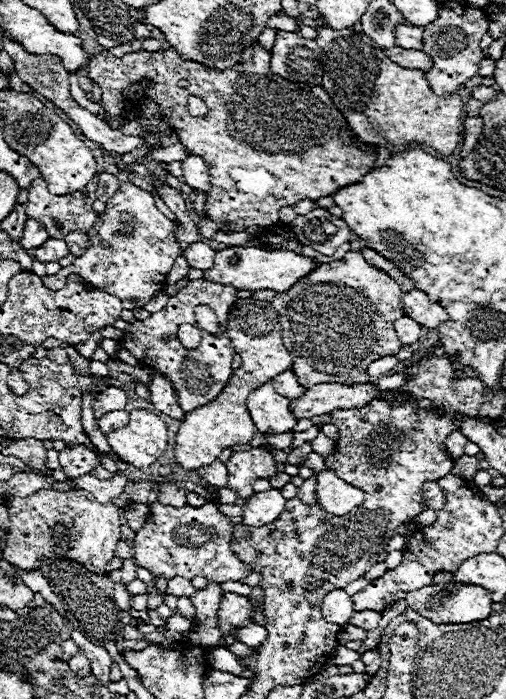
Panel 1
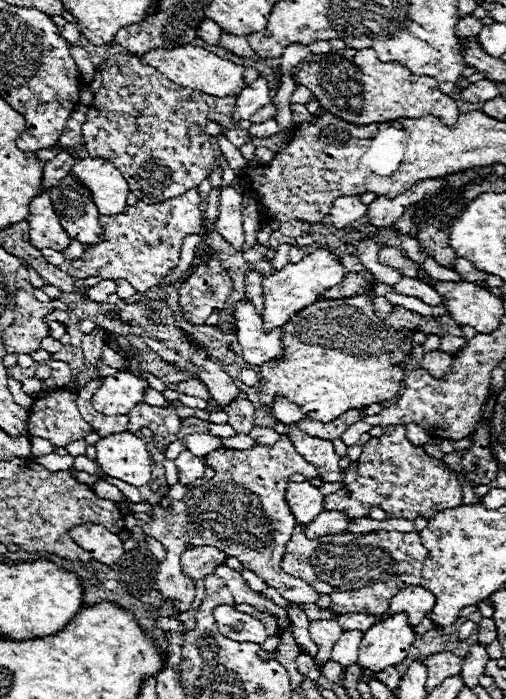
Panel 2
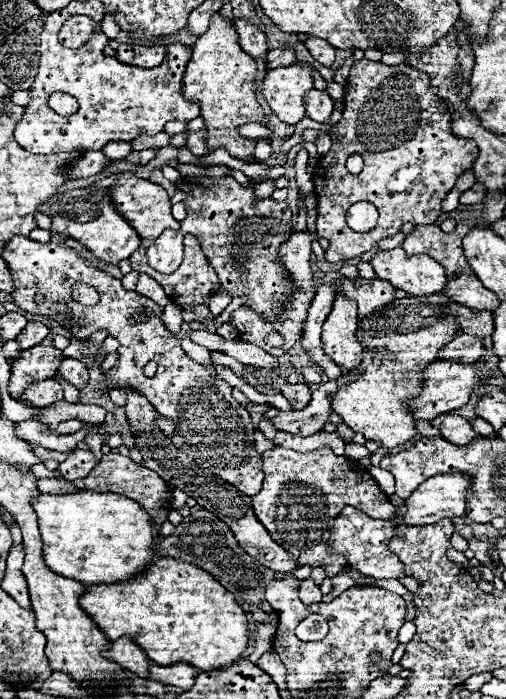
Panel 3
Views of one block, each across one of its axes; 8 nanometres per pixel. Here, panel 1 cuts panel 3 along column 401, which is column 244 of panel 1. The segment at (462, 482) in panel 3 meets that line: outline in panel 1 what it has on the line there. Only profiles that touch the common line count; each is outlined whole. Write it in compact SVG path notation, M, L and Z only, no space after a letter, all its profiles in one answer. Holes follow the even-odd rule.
M276 488L268 490L268 492L254 494L244 504L242 524L246 524L246 526L266 526L282 514L284 506L286 506L286 498Z

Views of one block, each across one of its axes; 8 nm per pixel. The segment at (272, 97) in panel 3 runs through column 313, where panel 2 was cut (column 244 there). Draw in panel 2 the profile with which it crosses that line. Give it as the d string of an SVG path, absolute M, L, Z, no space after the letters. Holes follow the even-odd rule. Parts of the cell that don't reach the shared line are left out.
M180 46L174 50L150 50L144 56L138 56L144 64L160 70L168 80L184 86L184 88L194 88L198 92L204 92L208 96L224 98L224 96L238 96L246 84L244 84L244 66L238 66L226 58L220 58L204 48L198 46Z

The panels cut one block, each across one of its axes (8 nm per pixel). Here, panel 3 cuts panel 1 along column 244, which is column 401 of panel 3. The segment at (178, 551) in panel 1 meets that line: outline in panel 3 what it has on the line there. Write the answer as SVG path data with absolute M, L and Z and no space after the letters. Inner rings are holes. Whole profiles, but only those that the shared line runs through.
M346 506L336 516L334 526L330 530L330 538L328 538L330 554L346 556L350 568L354 568L354 570L358 570L358 572L362 572L366 576L372 576L376 580L382 580L382 578L402 578L402 576L406 576L402 562L394 554L390 554L386 550L388 540L392 538L392 534L394 534L394 524L392 522L370 518L364 512L360 512L358 508Z

